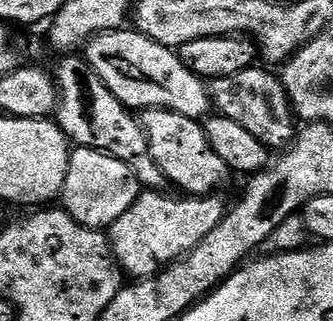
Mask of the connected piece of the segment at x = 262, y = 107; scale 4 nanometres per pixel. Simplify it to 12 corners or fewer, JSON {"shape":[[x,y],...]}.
{"shape":[[255,65],[209,80],[217,114],[282,149],[296,115],[281,78]]}

